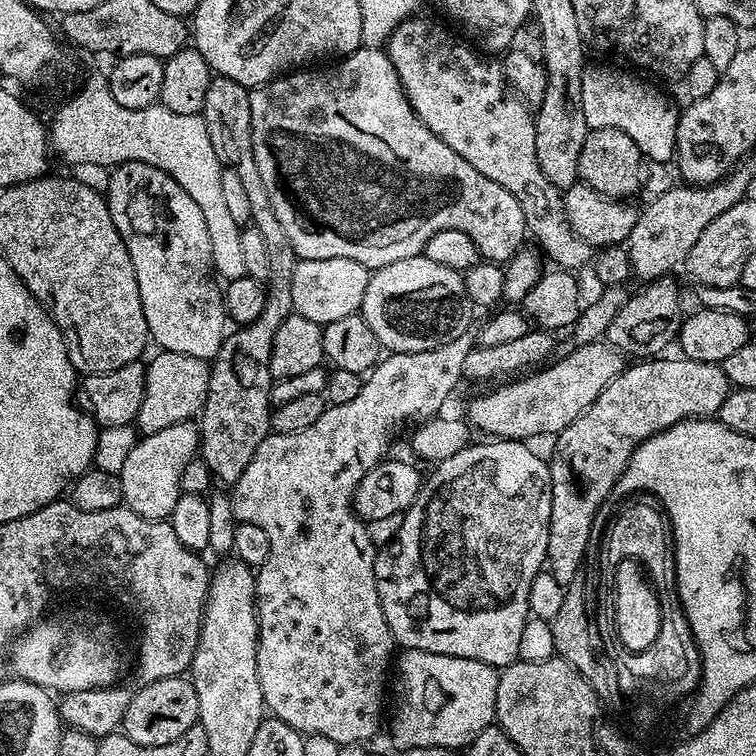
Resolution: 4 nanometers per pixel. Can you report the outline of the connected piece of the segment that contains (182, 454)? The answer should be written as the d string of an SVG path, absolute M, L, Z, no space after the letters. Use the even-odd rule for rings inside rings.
M192 422L166 426L166 430L158 430L158 434L140 436L130 454L126 454L126 462L122 462L122 470L118 474L126 507L134 510L134 514L142 514L142 518L168 520L174 510L174 502L178 502L180 497L182 470L186 470L186 462L197 459L199 447L200 434L197 425Z

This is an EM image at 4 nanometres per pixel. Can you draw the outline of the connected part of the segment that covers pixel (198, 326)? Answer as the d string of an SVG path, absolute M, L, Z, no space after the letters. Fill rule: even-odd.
M126 162L125 164L117 164L111 169L111 173L110 186L106 193L110 218L114 218L114 226L122 238L122 242L126 242L126 250L130 254L130 262L134 262L134 274L138 278L138 294L142 294L142 310L146 314L146 326L148 327L149 337L151 337L155 343L157 340L157 342L160 343L159 347L163 349L163 351L190 354L199 360L211 362L218 354L218 350L222 346L226 335L226 327L224 328L224 324L226 325L226 313L224 311L224 298L221 289L219 287L216 289L218 280L214 275L212 266L210 233L206 231L206 222L202 218L202 210L198 210L198 206L194 203L194 198L190 198L190 194L186 194L186 190L182 190L182 186L178 186L178 182L174 182L174 178L170 178L170 174L166 174L162 170L150 166L146 162Z

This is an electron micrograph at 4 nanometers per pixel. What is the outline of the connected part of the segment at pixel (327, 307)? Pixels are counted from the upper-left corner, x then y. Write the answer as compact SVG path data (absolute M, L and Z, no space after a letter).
M350 258L297 259L294 282L290 282L290 291L294 294L292 311L295 315L310 318L310 322L321 326L338 322L338 318L357 315L366 294L369 275L370 270L366 266Z

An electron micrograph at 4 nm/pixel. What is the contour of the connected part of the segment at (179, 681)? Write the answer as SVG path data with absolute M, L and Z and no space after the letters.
M171 676L137 687L133 691L130 706L126 706L122 732L134 742L138 742L138 746L166 746L166 742L182 738L182 734L193 728L199 718L198 694L191 679Z

